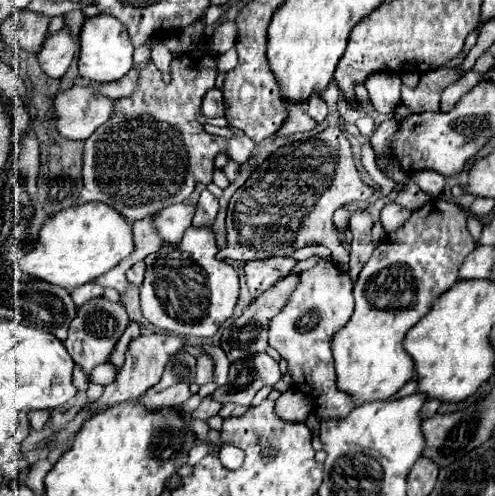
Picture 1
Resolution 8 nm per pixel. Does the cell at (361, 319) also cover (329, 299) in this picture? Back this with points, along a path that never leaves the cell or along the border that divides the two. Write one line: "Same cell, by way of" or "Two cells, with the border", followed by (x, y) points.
Two cells, with the border (354, 282), (353, 296), (355, 307), (352, 316), (348, 323), (344, 325), (344, 328), (340, 329), (332, 339), (331, 348), (335, 367)

